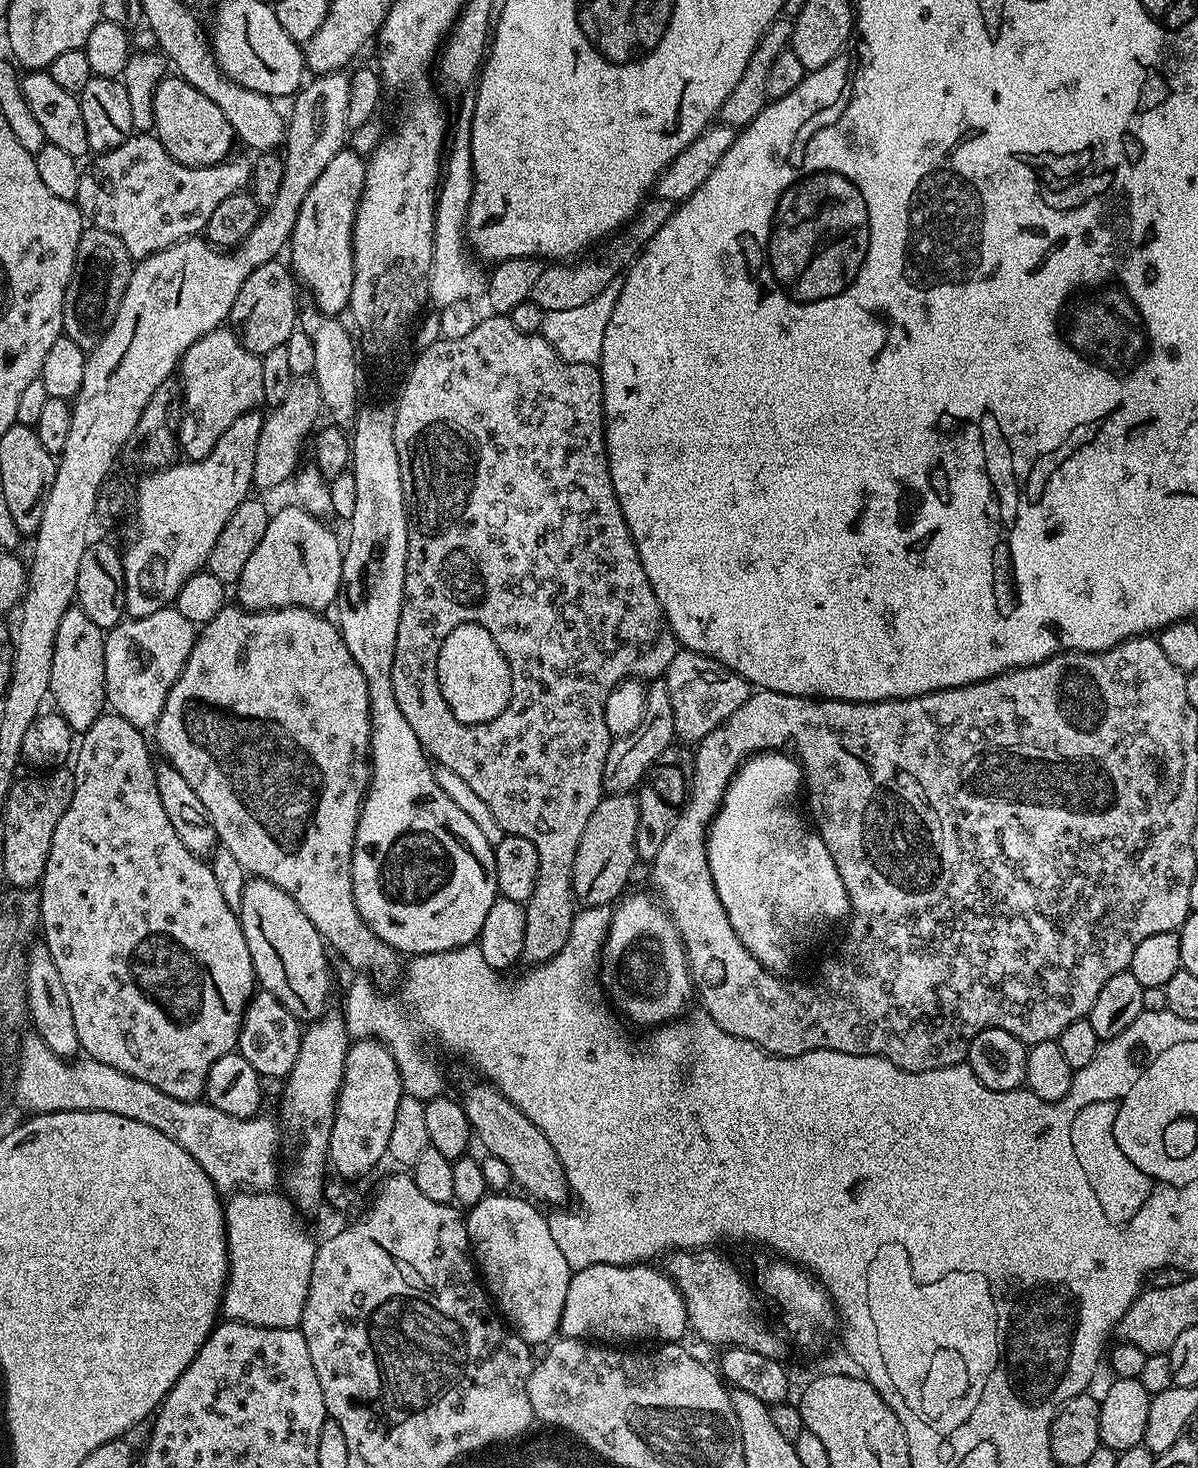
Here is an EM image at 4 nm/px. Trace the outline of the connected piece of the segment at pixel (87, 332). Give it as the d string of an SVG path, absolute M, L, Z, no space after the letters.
M85 227L78 242L74 270L66 286L63 335L78 342L78 346L82 349L95 348L100 341L101 333L111 326L122 294L126 294L126 286L130 286L133 267L132 256L115 234L110 234L101 228Z

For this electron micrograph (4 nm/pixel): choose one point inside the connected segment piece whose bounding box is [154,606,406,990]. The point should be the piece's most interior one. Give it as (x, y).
(269, 722)

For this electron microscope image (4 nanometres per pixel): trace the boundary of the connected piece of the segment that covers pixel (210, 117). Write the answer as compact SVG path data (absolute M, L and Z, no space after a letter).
M179 74L165 75L152 90L154 106L154 122L152 128L156 139L164 144L168 155L187 168L205 168L221 164L233 155L234 133L230 122L226 122L226 114L202 94L202 90L194 90L190 82L186 82Z

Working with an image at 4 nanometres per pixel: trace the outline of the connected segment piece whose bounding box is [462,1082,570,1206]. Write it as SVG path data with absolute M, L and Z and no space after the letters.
M487 1082L479 1083L465 1090L462 1103L475 1139L484 1143L483 1151L494 1158L502 1158L510 1170L515 1187L533 1201L541 1205L567 1205L564 1203L570 1200L570 1189L566 1170L562 1162L558 1162L554 1146L546 1142L546 1134L542 1134L542 1130L538 1130L538 1126L534 1126L534 1122L530 1122L530 1118L526 1118L526 1114L522 1114L522 1110L518 1110L518 1106L514 1106L514 1102L506 1099L495 1086Z

